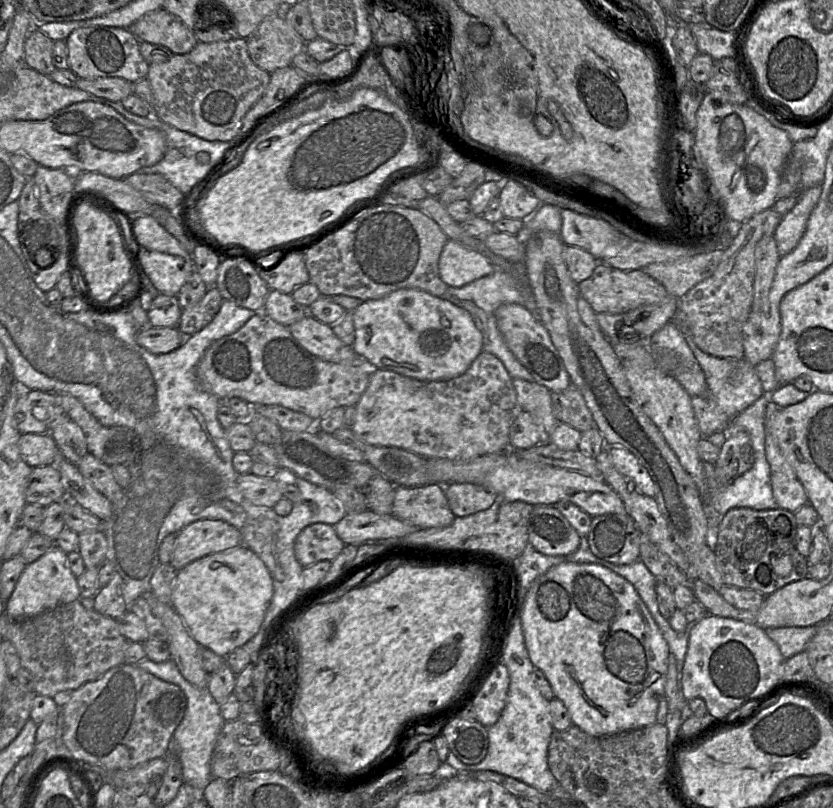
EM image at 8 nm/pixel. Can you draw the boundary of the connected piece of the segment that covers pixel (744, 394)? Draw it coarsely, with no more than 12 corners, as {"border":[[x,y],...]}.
{"border":[[685,340],[707,393],[691,403],[702,437],[725,431],[765,392],[743,358]]}

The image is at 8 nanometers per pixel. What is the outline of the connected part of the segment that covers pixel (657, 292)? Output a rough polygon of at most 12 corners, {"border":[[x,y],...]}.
{"border":[[601,262],[578,288],[595,313],[659,303],[664,286],[642,269]]}

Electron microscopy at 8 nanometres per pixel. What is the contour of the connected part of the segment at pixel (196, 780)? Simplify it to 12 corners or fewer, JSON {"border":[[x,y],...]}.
{"border":[[172,659],[133,665],[186,695],[170,741],[184,783],[204,791],[226,722],[208,687],[197,688]]}

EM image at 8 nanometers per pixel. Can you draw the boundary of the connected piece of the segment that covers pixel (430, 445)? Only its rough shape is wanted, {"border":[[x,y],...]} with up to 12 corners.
{"border":[[486,351],[451,380],[370,369],[351,429],[460,462],[510,449],[523,411]]}

